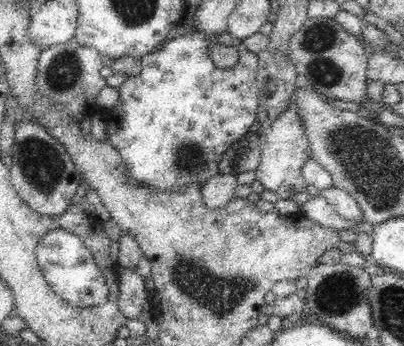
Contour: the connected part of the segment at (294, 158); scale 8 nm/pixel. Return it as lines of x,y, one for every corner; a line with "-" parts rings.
296,100
285,105
272,121
266,132
260,162
255,169
255,179
264,185
264,189
275,191
281,199
292,198
295,193
306,191
308,183
301,179
301,167
311,159
309,135
305,134
304,119
301,119
300,107

